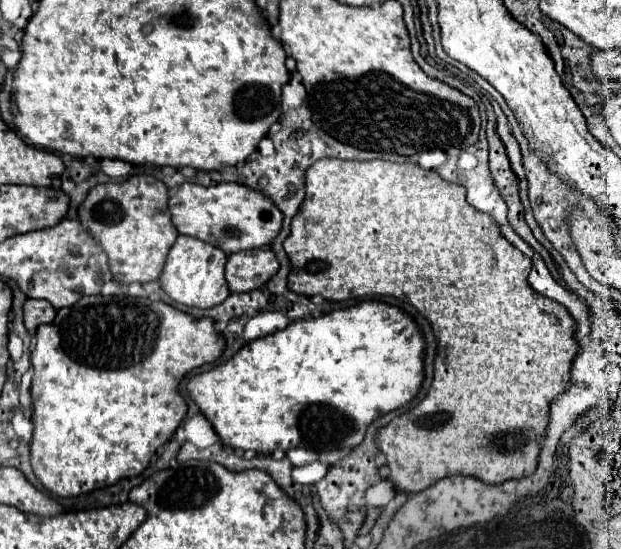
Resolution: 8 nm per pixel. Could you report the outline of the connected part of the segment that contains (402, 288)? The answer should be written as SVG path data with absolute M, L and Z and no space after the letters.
M320 159L306 171L306 199L302 203L300 215L292 219L292 233L284 241L284 249L292 263L292 273L288 277L288 287L292 291L306 297L322 295L328 301L346 301L362 295L392 295L398 299L406 297L432 323L434 335L438 339L438 355L434 359L432 387L424 397L424 401L416 407L416 411L390 421L376 439L380 451L388 457L386 461L386 465L390 467L388 479L396 485L398 491L418 493L450 475L472 475L484 483L504 483L508 479L528 477L536 471L546 427L550 423L548 417L550 403L570 387L570 367L580 349L576 341L576 321L572 319L572 315L564 305L540 295L530 287L528 271L532 269L532 259L528 259L522 251L516 251L516 247L512 247L512 243L502 237L498 223L490 215L484 215L482 211L476 211L468 205L466 191L462 185L442 181L436 171L426 171L416 163L390 163L380 159L374 161Z

